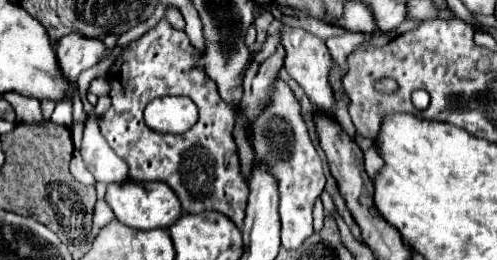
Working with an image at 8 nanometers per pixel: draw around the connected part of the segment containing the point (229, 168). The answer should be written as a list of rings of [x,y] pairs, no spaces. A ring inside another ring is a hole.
[[[162,18],[154,28],[150,28],[144,36],[130,42],[122,54],[114,60],[112,68],[106,74],[106,80],[110,82],[110,98],[112,106],[104,116],[98,118],[98,126],[102,130],[102,136],[110,142],[112,150],[128,162],[130,166],[130,180],[134,182],[150,182],[160,180],[166,182],[176,196],[182,202],[182,208],[186,214],[200,214],[204,210],[222,212],[228,216],[236,226],[242,226],[244,220],[244,208],[248,202],[248,184],[242,178],[236,144],[232,138],[234,128],[234,110],[218,96],[216,84],[206,76],[202,64],[200,64],[202,52],[192,46],[184,30],[176,30],[170,26],[166,18]],[[154,96],[188,96],[198,106],[198,122],[184,134],[158,134],[152,132],[144,124],[144,108],[148,102],[154,100]]]

